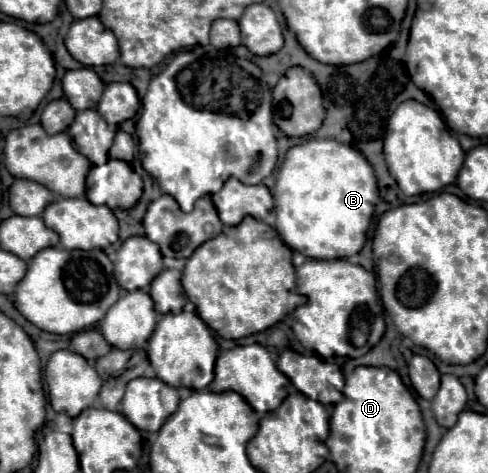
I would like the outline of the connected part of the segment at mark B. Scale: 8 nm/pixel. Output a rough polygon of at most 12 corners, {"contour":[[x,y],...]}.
{"contour":[[336,140],[292,146],[276,232],[308,258],[362,250],[378,202],[368,160]]}

